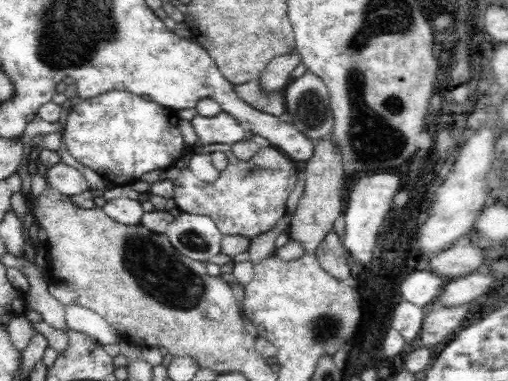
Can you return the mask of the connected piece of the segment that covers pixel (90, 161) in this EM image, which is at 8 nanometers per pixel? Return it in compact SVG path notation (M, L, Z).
M114 89L84 99L80 104L72 106L67 116L66 126L63 132L60 132L61 146L64 146L86 168L95 170L104 180L114 185L128 185L138 181L146 172L168 169L168 166L173 166L172 162L176 163L180 159L182 150L188 149L180 134L178 119L174 109L166 108L154 99L145 100L134 93Z

